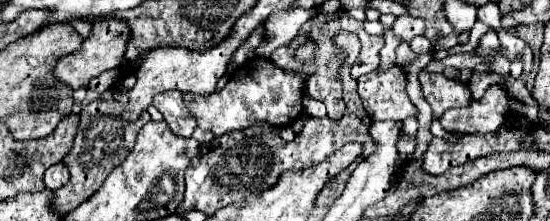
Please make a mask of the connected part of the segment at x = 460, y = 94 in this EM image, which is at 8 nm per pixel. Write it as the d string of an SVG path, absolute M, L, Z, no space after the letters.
M425 73L419 75L421 91L427 103L433 109L433 117L439 119L451 107L465 107L471 101L471 91L467 85L461 85L453 79L447 79L441 73Z

